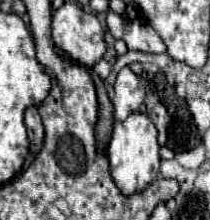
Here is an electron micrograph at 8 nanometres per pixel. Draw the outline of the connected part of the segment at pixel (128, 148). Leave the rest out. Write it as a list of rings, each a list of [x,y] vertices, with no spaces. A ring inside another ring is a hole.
[[[131,113],[125,121],[113,125],[113,135],[109,141],[109,163],[111,163],[111,175],[121,193],[131,195],[147,187],[159,177],[159,143],[157,143],[157,129],[153,121],[143,113]]]

